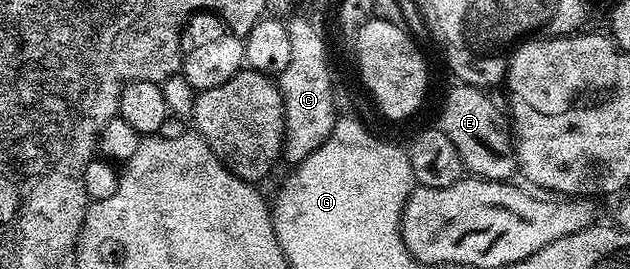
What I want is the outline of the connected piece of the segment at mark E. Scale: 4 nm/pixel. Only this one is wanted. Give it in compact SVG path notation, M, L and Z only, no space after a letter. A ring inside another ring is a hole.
M466 83L457 85L443 105L439 125L457 147L468 174L486 181L510 182L518 170L511 125L506 114L502 114L494 101L479 89Z

